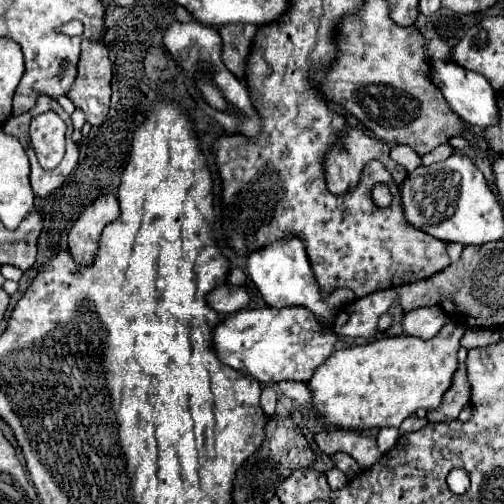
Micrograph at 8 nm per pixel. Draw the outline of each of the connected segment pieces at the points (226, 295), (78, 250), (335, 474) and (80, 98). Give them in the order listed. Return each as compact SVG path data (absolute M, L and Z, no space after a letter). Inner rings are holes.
M230 283L214 287L212 293L206 295L208 307L212 307L220 315L236 313L236 311L244 309L248 305L248 301L250 301L250 297L246 293L246 287L234 287Z
M114 195L100 197L100 201L94 201L94 205L90 205L80 215L76 225L68 233L68 251L78 265L86 267L94 263L94 257L98 253L98 241L104 227L116 221L118 217L120 207Z
M330 469L330 471L326 471L326 477L328 477L328 485L332 487L332 489L342 489L346 483L348 483L348 479L346 479L346 475L340 471L340 469Z
M82 41L78 75L68 91L68 99L86 113L90 125L100 125L110 107L112 65L102 41Z

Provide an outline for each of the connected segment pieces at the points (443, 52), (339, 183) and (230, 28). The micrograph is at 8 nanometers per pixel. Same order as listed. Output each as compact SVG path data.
M434 38L428 44L428 54L432 59L447 60L450 50L450 46L442 39Z
M348 127L348 129L342 133L342 137L340 137L340 141L338 141L336 145L338 145L338 147L328 149L328 153L326 153L324 159L322 159L324 175L326 175L326 185L328 185L328 189L330 189L334 195L344 195L344 193L348 193L350 189L354 189L354 187L356 187L356 181L360 179L362 167L364 167L368 161L378 159L378 161L382 161L382 163L394 163L394 161L390 159L390 145L386 145L386 143L380 141L380 139L368 137L368 135L366 135L362 129L358 129L358 127Z
M230 23L230 25L222 25L218 27L218 33L222 37L222 63L232 69L232 73L244 81L242 73L244 73L244 63L246 63L246 55L252 49L252 41L256 35L256 25L248 25L248 23Z

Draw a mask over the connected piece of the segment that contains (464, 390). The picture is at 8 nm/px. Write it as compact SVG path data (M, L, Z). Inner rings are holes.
M458 365L456 373L454 373L454 381L452 387L448 389L448 393L442 399L440 409L432 409L428 411L426 419L430 423L438 423L438 421L454 421L458 419L460 411L464 407L470 405L470 383L466 377L466 365Z

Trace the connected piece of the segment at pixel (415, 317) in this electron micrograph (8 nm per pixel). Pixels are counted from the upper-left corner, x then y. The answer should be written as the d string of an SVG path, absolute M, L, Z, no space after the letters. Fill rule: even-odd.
M418 307L418 309L412 309L404 315L402 329L408 335L418 335L422 339L430 339L446 325L446 321L448 321L448 317L444 317L444 313L440 313L440 309Z

